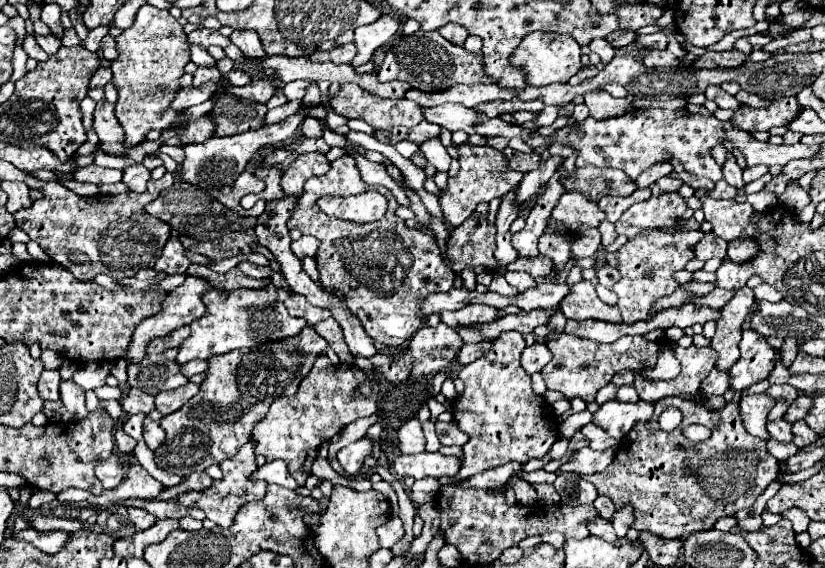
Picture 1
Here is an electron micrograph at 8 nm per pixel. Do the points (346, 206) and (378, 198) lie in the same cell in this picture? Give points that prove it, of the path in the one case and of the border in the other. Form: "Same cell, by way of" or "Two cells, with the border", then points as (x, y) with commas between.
Same cell, by way of (362, 206)

